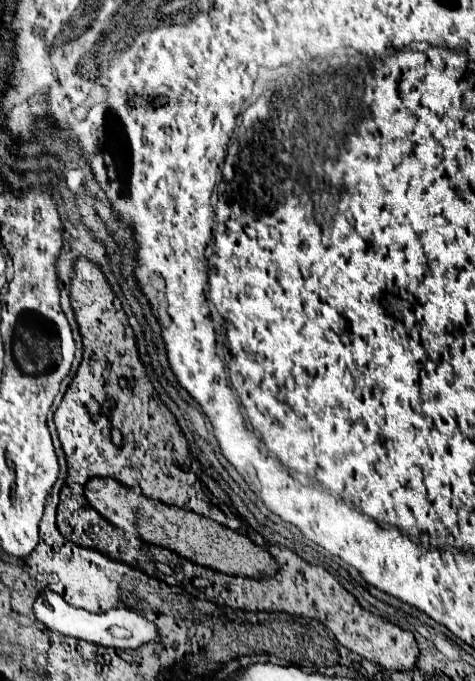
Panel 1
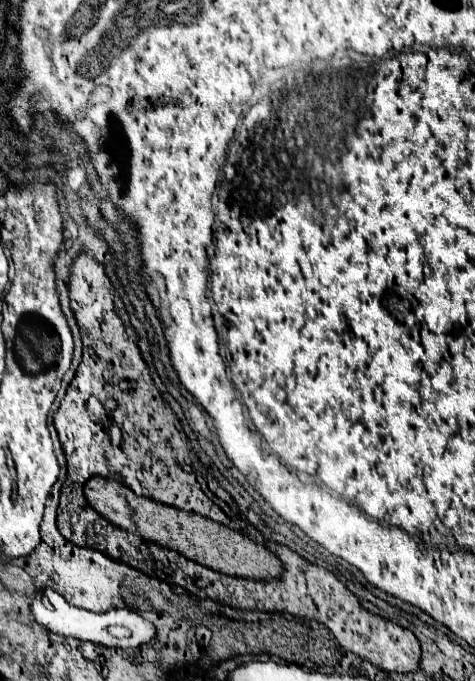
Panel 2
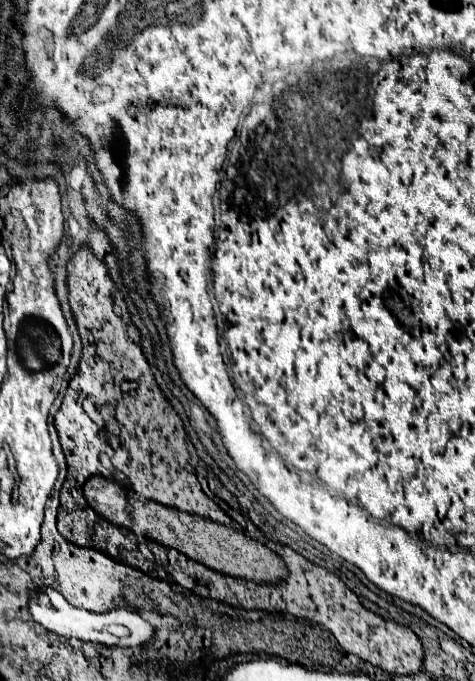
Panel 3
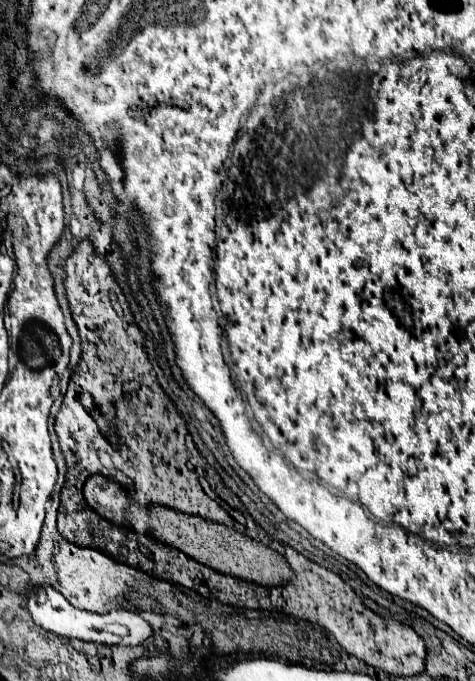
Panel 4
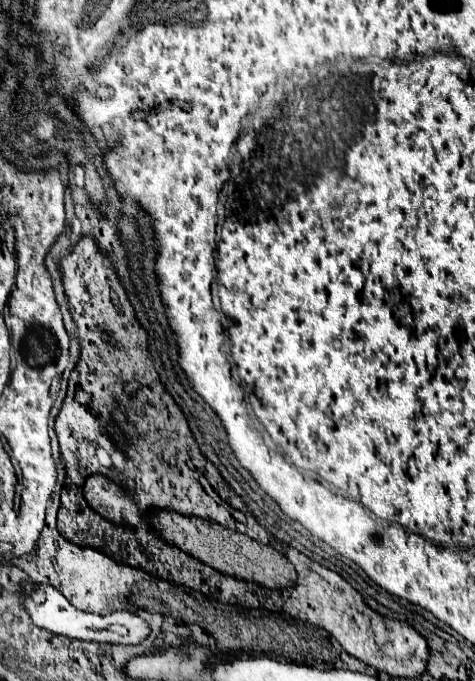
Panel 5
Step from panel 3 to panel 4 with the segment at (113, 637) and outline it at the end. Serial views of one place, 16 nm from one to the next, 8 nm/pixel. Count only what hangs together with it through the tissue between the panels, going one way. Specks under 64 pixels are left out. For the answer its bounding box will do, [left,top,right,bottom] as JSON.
[26,586,152,646]

